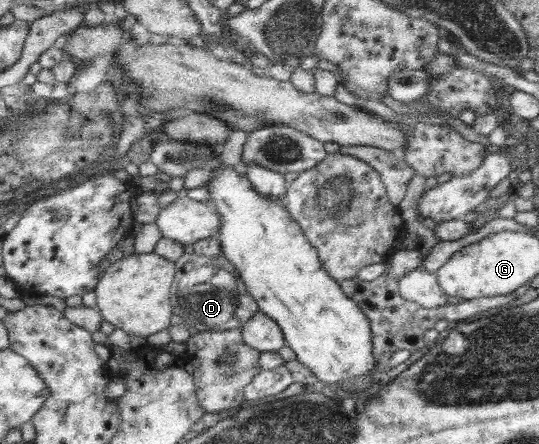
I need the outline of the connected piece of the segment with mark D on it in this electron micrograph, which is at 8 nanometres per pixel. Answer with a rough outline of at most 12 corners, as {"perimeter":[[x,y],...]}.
{"perimeter":[[223,255],[176,264],[173,315],[199,332],[260,311]]}

